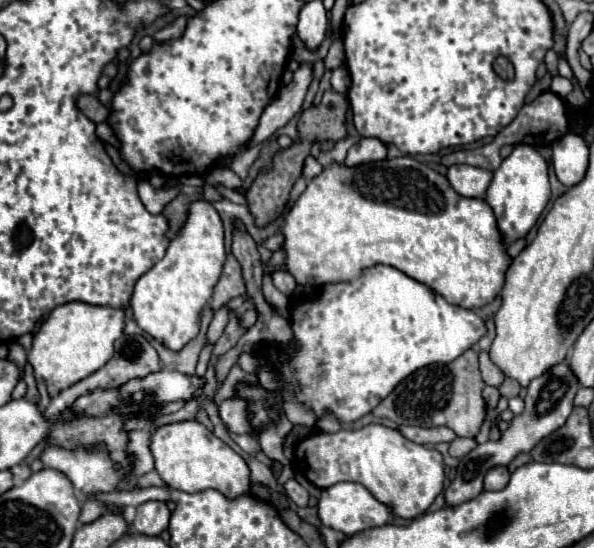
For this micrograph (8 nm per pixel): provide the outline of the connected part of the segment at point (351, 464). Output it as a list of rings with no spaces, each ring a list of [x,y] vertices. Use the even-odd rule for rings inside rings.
[[[368,424],[362,430],[340,430],[336,434],[314,434],[312,438],[306,438],[296,448],[296,460],[304,472],[304,476],[316,484],[318,488],[328,488],[336,482],[356,482],[366,486],[372,496],[390,506],[392,514],[398,518],[412,520],[420,514],[424,514],[434,498],[444,490],[444,458],[438,450],[426,448],[420,444],[414,444],[406,440],[398,430],[380,426],[380,424]]]

